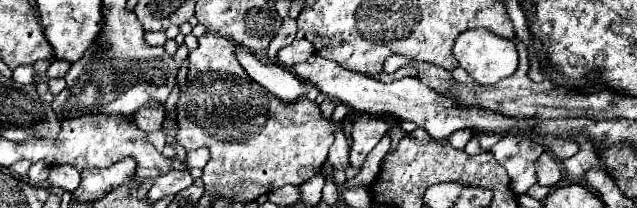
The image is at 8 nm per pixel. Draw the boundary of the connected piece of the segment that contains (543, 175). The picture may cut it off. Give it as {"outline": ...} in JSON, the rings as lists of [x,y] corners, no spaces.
{"outline":[[[543,152],[537,160],[537,178],[541,186],[555,186],[563,178],[561,168],[551,152]]]}

